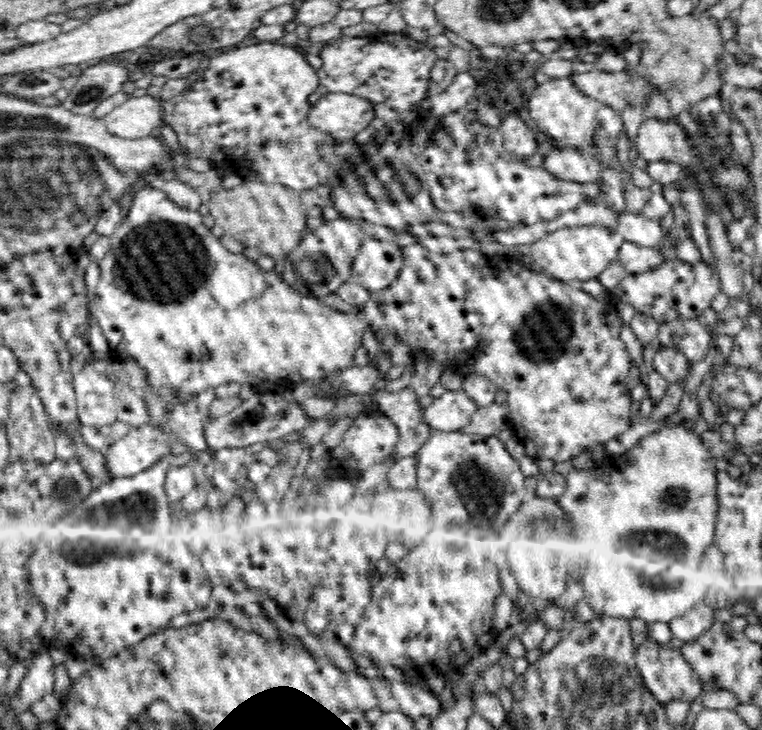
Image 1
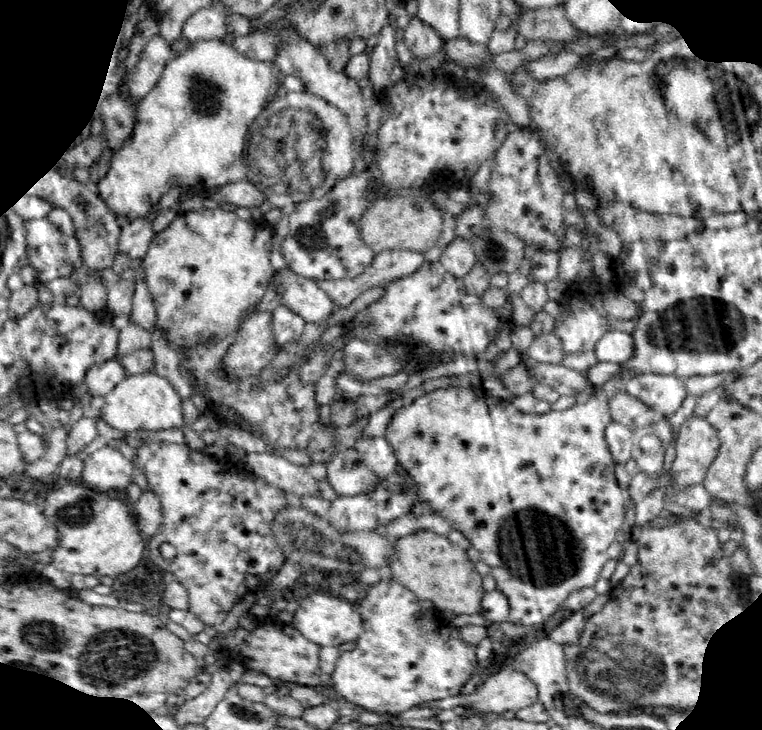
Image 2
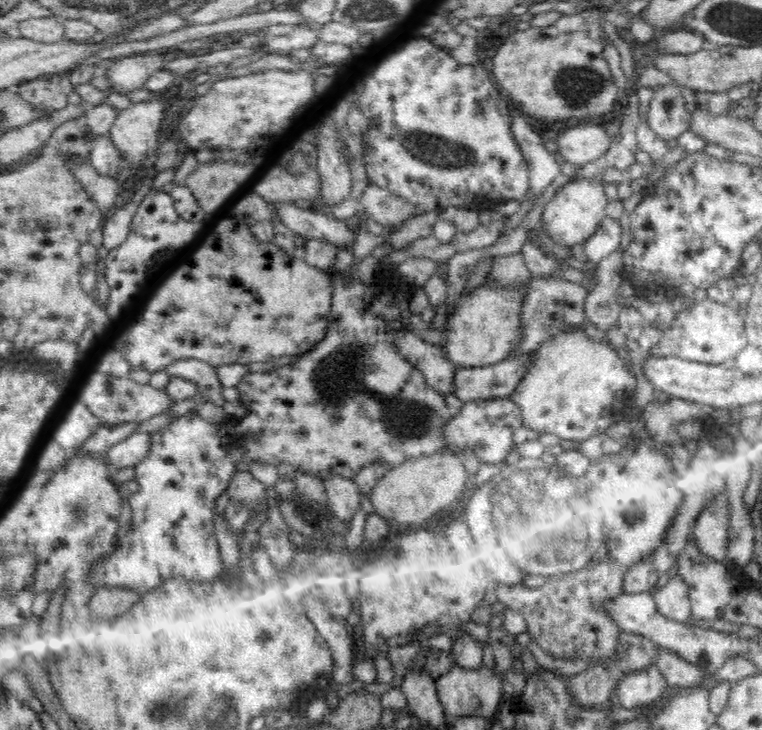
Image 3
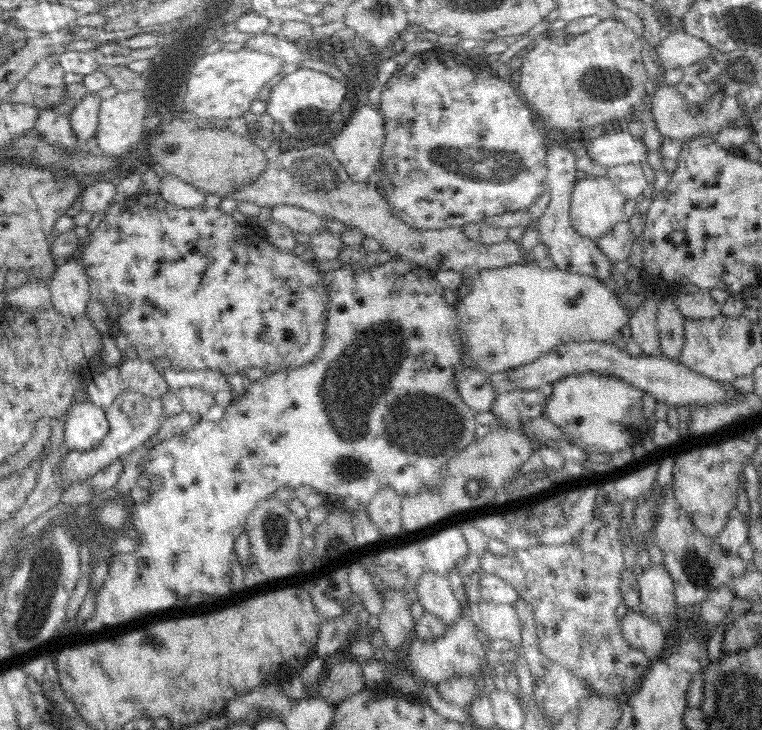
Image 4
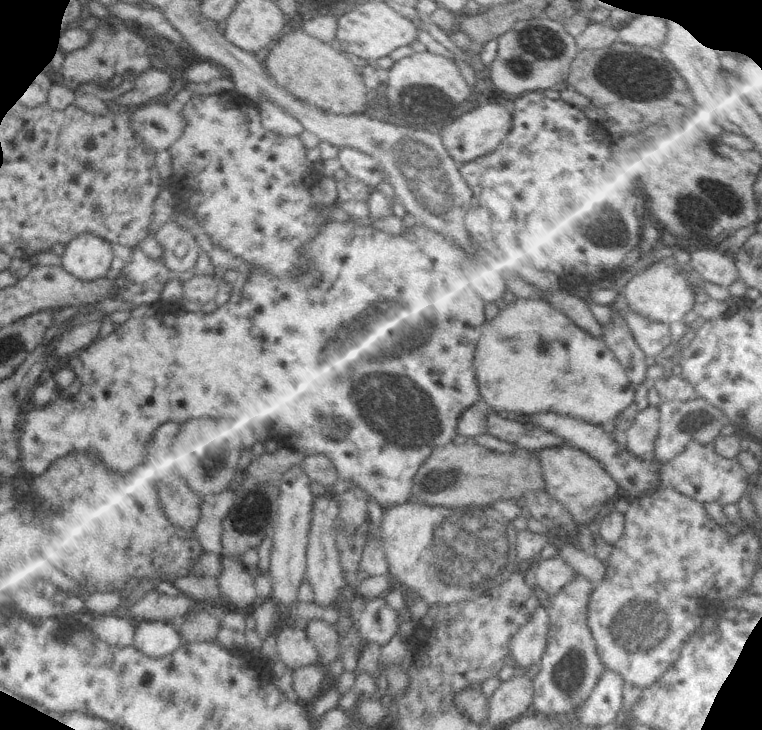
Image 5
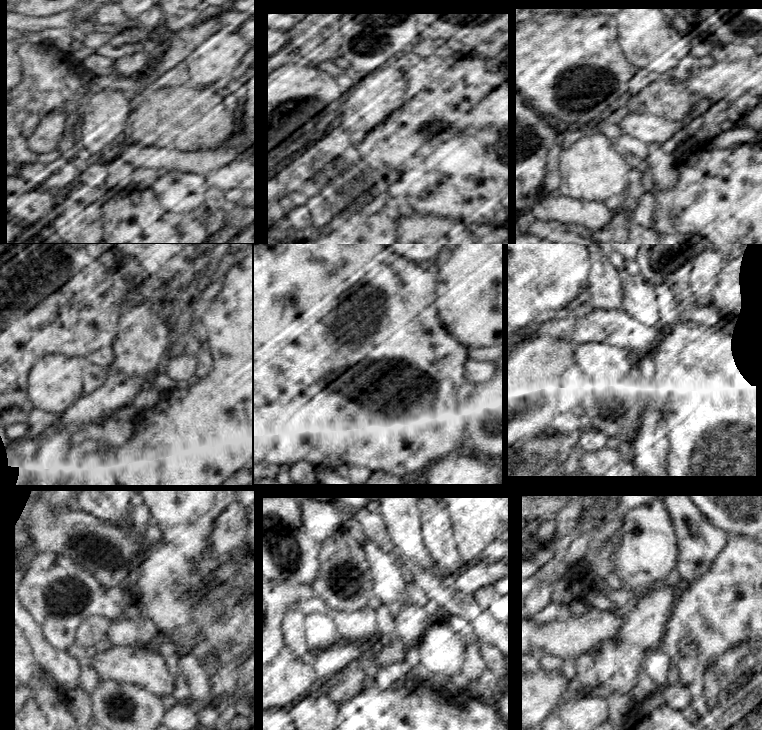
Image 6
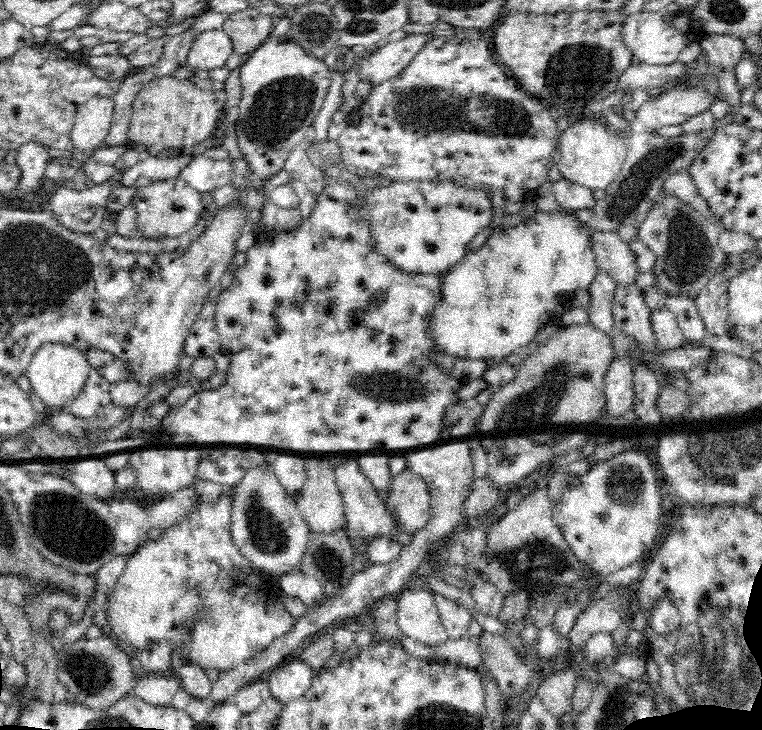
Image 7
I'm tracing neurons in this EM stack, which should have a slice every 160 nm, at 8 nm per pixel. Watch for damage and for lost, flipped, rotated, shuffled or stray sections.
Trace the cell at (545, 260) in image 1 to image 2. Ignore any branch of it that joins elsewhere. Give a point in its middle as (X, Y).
(147, 401)

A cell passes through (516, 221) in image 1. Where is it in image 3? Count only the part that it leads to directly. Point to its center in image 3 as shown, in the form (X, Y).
(440, 133)

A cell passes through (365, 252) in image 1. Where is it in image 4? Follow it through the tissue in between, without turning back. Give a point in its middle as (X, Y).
(305, 223)

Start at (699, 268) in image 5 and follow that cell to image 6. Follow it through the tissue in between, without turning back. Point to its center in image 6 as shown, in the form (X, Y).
(647, 128)

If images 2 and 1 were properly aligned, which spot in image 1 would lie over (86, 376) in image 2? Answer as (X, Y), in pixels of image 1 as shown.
(643, 241)

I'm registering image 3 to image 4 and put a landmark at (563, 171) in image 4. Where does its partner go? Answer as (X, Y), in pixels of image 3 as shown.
(538, 153)

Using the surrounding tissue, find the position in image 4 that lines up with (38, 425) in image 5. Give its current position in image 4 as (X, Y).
(114, 593)

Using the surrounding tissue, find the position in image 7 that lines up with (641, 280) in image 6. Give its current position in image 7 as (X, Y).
(655, 303)

